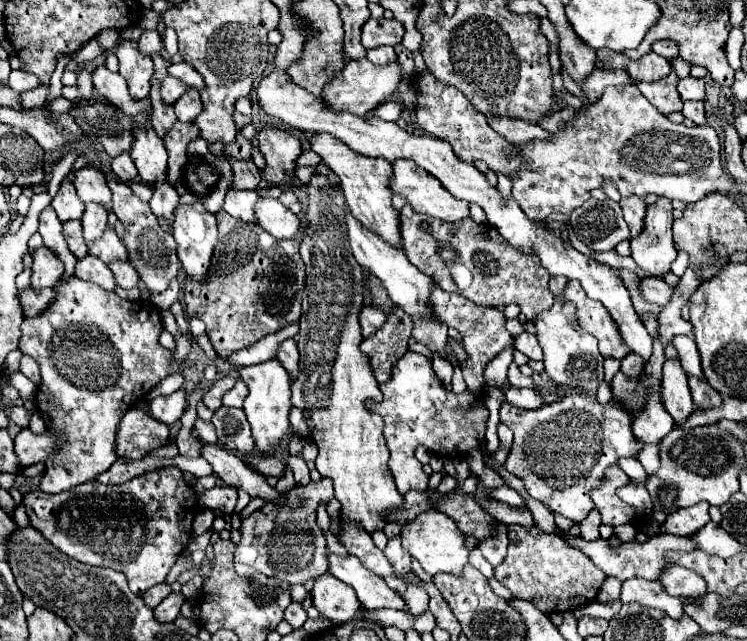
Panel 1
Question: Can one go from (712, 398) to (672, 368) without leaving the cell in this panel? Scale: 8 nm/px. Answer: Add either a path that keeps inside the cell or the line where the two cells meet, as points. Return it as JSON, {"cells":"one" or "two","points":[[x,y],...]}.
{"cells":"two","points":[[689,377],[688,384],[691,391],[691,397],[695,405],[695,409]]}

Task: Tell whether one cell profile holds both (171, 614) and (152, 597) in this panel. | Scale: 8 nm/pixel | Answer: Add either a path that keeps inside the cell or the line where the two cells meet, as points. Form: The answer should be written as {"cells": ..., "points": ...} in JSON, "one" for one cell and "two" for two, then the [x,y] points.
{"cells":"two","points":[[154,610],[156,607],[158,607],[158,605],[160,605],[160,603],[166,597],[168,597],[168,595],[170,595],[170,593],[173,593]]}

